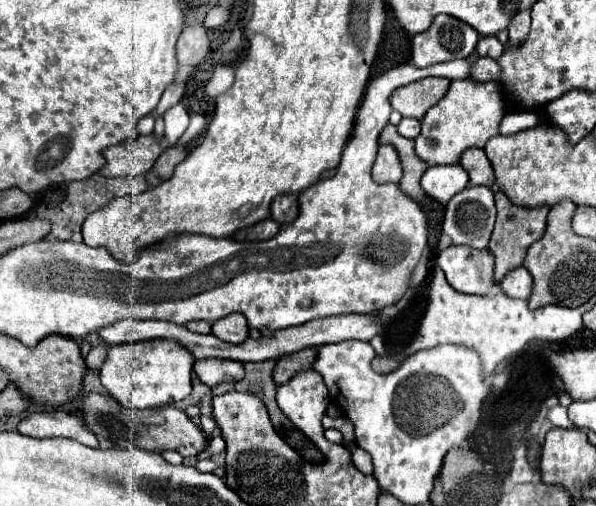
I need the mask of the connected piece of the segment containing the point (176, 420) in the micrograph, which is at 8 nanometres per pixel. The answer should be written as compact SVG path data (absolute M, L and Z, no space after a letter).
M91 393L81 399L81 415L89 429L99 439L109 439L119 447L139 447L145 451L177 451L183 457L197 457L203 449L209 445L209 437L203 433L199 425L195 425L185 411L179 411L171 405L161 409L145 409L145 411L133 411L133 409L121 409L117 401L111 401L111 397L103 397L99 393Z

